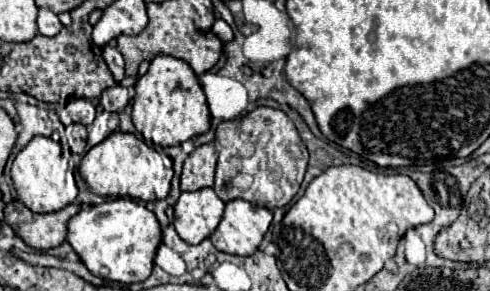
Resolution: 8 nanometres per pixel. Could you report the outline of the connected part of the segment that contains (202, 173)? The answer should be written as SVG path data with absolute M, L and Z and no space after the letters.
M211 142L195 148L183 164L181 190L201 190L213 186L215 162L217 162L217 154Z

